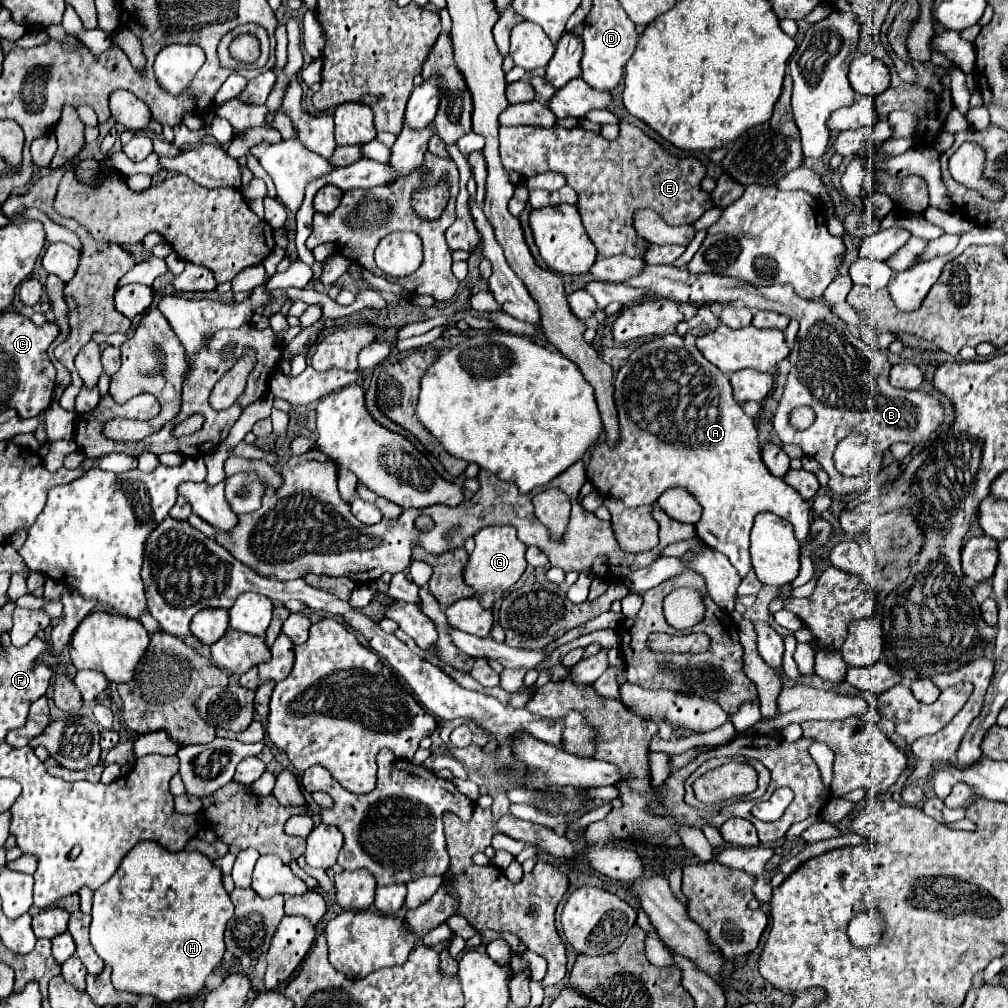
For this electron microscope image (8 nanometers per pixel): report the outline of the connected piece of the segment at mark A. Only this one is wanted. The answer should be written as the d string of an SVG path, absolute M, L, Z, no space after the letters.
M665 334L661 338L655 338L643 346L639 346L627 360L627 364L617 372L615 376L615 406L617 406L617 414L619 414L619 428L621 428L621 436L619 436L619 442L615 446L609 446L607 440L605 442L597 442L593 448L591 448L591 460L589 460L589 466L587 466L587 478L589 482L603 494L603 496L617 496L619 500L623 500L629 508L637 508L637 506L649 506L653 504L665 490L669 488L685 488L689 490L697 502L703 506L703 516L701 520L697 522L697 536L713 550L725 554L729 558L729 562L735 566L735 570L739 572L739 576L745 576L749 570L751 570L751 558L749 558L749 534L751 534L751 528L753 528L753 522L755 522L755 516L761 514L761 512L771 512L783 520L787 520L791 526L793 526L793 534L799 542L803 542L809 534L809 504L793 490L789 488L789 484L785 484L783 478L777 478L773 476L767 466L763 464L761 460L761 444L757 440L757 430L755 430L755 424L753 420L743 412L743 408L735 402L733 394L731 394L731 384L729 384L729 376L723 374L717 366L713 366L711 362L705 364L705 358L703 354L695 348L695 346L687 346L683 342L683 338L679 334Z

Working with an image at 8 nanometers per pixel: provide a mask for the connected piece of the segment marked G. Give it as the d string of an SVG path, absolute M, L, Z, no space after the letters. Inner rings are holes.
M487 526L475 534L475 550L469 554L469 560L463 568L463 580L473 588L473 596L485 610L493 610L503 592L521 578L527 568L525 550L527 546L517 538L513 526Z

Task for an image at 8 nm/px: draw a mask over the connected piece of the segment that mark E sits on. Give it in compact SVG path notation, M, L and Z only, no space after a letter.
M623 122L621 134L609 142L597 132L589 132L583 128L541 128L541 126L513 126L513 128L501 128L499 130L499 152L501 160L507 172L517 172L521 178L531 178L537 174L543 174L547 170L561 172L567 176L567 184L579 192L579 210L583 226L591 238L591 242L597 246L599 256L615 256L615 254L627 254L627 256L641 256L647 248L647 240L639 238L633 228L633 214L643 208L653 208L659 212L667 224L681 226L681 224L693 224L703 216L705 210L709 210L711 198L707 192L701 190L701 180L705 176L705 168L697 158L675 158L669 152L665 152L657 142L653 142L643 130L639 130L633 124Z

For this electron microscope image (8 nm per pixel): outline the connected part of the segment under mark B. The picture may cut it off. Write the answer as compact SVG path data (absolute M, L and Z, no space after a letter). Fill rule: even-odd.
M645 266L637 276L631 276L627 284L633 286L633 288L649 288L655 296L669 298L669 300L675 300L675 302L689 302L689 304L697 304L697 306L707 306L707 304L713 304L713 302L719 302L719 304L727 306L727 304L739 302L741 306L747 306L747 308L751 308L751 310L773 310L773 312L777 312L777 314L785 314L785 316L789 316L789 318L799 320L799 326L801 326L801 328L799 328L799 334L797 334L797 340L795 340L795 348L793 348L791 354L789 354L791 372L789 372L789 376L787 376L787 384L785 384L785 390L783 390L783 398L781 398L781 402L779 402L779 408L777 408L777 412L775 412L775 416L773 416L773 426L775 426L775 432L777 432L777 436L781 438L783 444L797 444L797 446L801 446L801 450L803 450L805 456L815 458L815 460L821 464L821 468L829 474L829 490L831 490L833 494L847 496L847 494L853 494L853 492L863 492L863 490L867 488L867 486L853 486L853 478L845 478L845 476L841 476L841 474L835 470L833 462L831 462L831 458L833 458L833 450L835 450L837 442L843 440L847 434L851 434L851 432L855 432L855 434L865 434L871 442L887 442L887 448L889 448L889 442L911 442L911 444L921 444L921 442L925 442L925 440L931 436L931 432L935 432L935 430L939 428L939 424L943 422L943 408L939 406L939 402L937 402L935 398L931 398L929 394L925 394L925 392L921 392L921 390L897 390L897 388L893 388L893 386L889 384L889 368L891 368L891 364L889 364L887 356L885 356L881 350L873 350L873 348L869 348L861 338L853 336L851 330L849 330L849 326L847 326L847 324L845 324L837 314L833 314L831 308L829 308L827 304L817 302L817 300L805 300L805 298L797 296L795 290L793 290L789 284L753 286L753 284L741 282L741 280L737 280L737 278L731 278L731 276L719 276L719 274L701 274L701 276L697 276L697 274L691 274L689 270L681 270L681 268L673 268L673 266ZM799 406L809 406L809 408L813 408L813 412L815 412L815 416L817 416L815 422L813 422L809 428L805 428L805 430L797 430L797 428L789 422L789 420L791 420L791 410L793 410L793 408L799 408Z

